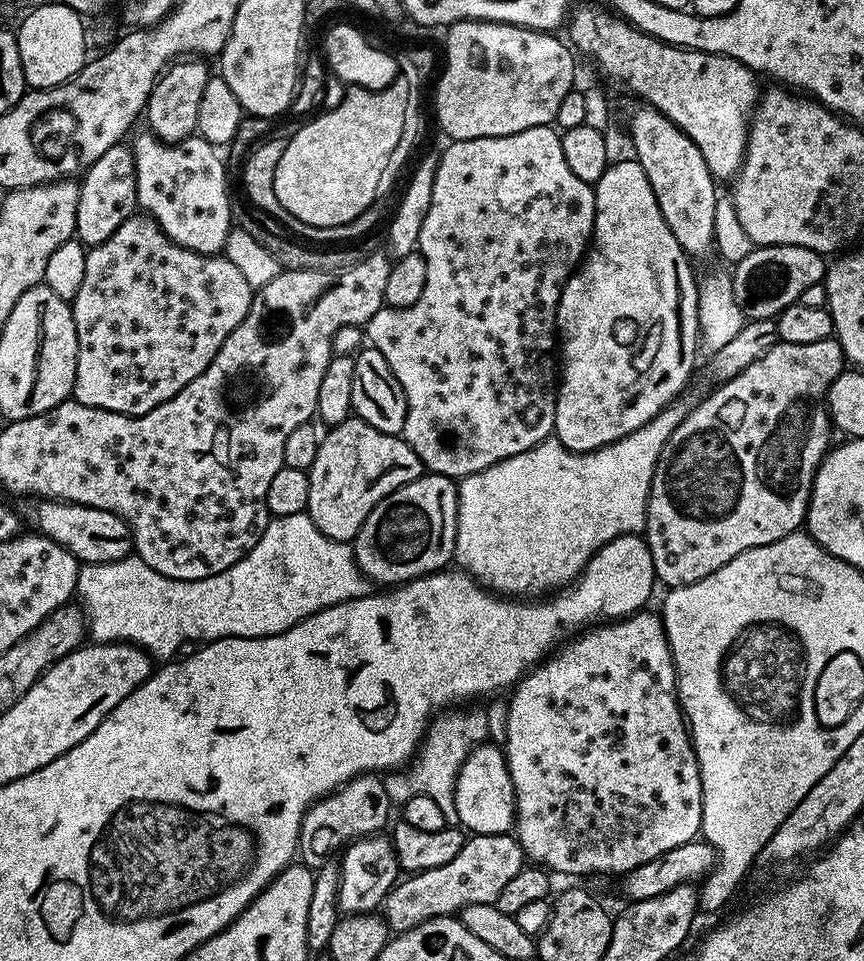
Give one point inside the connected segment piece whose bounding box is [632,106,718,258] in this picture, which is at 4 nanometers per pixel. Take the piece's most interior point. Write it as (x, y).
(686, 192)

